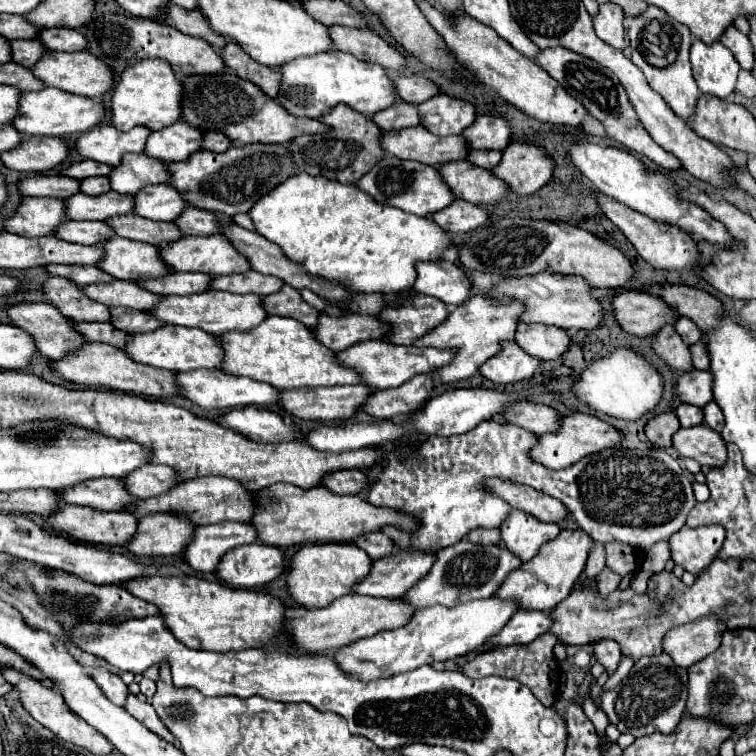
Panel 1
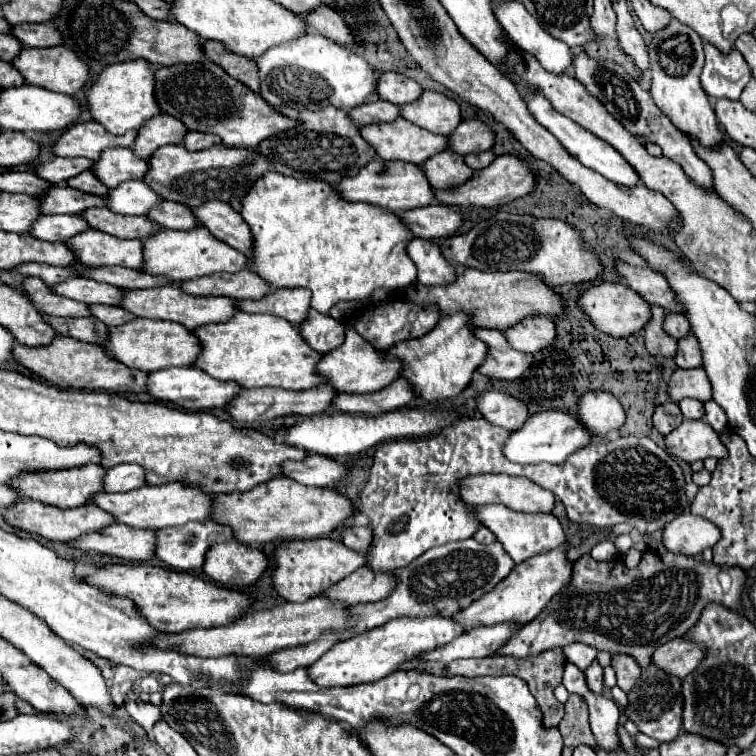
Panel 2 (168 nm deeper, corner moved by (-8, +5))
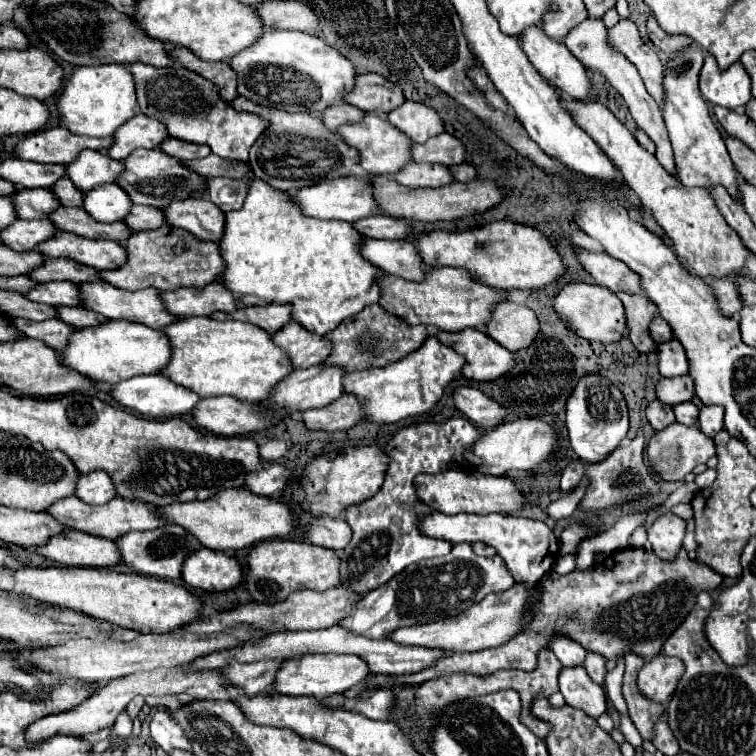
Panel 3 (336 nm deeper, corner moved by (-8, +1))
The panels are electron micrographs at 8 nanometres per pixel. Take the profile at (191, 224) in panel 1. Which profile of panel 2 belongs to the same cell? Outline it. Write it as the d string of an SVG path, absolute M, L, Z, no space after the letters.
M161 202L157 208L153 208L147 218L155 220L163 228L171 230L193 230L199 226L197 216L193 216L191 208L185 208L181 204L173 202Z

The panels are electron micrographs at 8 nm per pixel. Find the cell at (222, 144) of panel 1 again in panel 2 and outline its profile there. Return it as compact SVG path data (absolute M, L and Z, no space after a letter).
M189 132L183 140L183 146L187 150L205 150L215 144L221 144L221 138L213 134L203 134L203 132Z

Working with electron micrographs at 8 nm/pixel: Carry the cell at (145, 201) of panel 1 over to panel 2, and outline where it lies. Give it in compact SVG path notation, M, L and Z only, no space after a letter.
M143 180L125 182L113 190L109 190L109 208L119 214L147 214L153 206L161 204L161 196L153 192Z

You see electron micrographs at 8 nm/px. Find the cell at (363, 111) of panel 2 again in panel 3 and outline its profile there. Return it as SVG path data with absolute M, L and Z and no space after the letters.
M341 102L341 104L333 104L333 108L325 108L325 114L321 114L321 120L329 130L335 132L343 124L357 124L363 116L365 116L363 110L357 110L355 106Z

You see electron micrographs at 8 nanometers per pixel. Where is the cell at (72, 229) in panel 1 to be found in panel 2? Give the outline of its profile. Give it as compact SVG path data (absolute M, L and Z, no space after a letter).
M41 216L37 224L31 228L31 236L47 242L69 242L73 236L81 234L83 230L89 230L85 220L81 216Z

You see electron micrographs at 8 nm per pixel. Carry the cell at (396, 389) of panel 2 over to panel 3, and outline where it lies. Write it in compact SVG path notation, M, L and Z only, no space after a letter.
M345 394L341 396L341 400L335 400L325 408L313 408L303 412L301 420L309 430L347 430L363 420L363 410L357 398Z

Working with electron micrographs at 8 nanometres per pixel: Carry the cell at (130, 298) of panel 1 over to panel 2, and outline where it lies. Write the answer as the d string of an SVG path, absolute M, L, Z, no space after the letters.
M75 276L71 280L55 284L53 292L85 304L117 304L125 296L123 288L113 288L111 284L101 284L83 276Z

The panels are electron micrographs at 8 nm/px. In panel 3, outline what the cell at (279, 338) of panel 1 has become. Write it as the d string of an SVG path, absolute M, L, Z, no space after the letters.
M195 316L169 324L169 328L163 328L163 334L171 344L171 360L161 374L183 388L197 392L201 398L233 396L241 402L261 402L271 394L279 380L293 372L287 354L273 344L271 334L253 324Z

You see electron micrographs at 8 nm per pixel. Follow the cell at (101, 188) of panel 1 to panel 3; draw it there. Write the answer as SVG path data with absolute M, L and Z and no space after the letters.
M61 178L57 180L57 184L53 184L53 188L49 188L57 200L63 206L81 206L83 204L83 192L73 188L73 182L69 178Z

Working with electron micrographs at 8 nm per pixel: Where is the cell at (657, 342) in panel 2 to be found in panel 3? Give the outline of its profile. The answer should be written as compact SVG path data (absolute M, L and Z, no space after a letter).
M619 292L617 298L623 302L627 332L629 332L629 340L633 342L633 346L643 354L655 350L655 342L649 338L647 328L653 316L657 316L657 306L653 306L645 294Z

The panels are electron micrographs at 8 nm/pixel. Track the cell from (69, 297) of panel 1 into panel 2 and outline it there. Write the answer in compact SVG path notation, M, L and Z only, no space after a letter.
M25 278L23 292L31 298L35 308L49 316L89 316L89 306L77 300L69 300L65 296L53 294L51 286L47 286L41 278Z

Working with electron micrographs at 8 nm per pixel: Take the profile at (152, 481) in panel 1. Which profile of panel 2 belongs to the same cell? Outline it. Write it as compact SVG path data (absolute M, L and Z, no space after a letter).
M117 464L105 476L105 492L129 492L145 484L145 470L139 464Z

